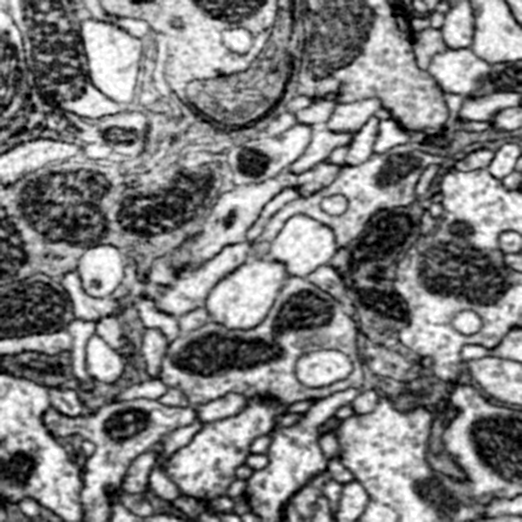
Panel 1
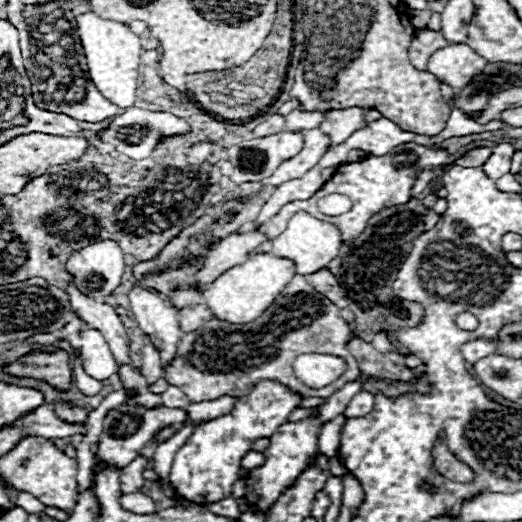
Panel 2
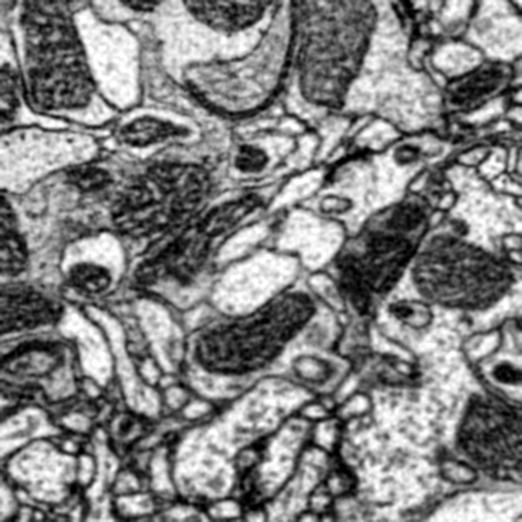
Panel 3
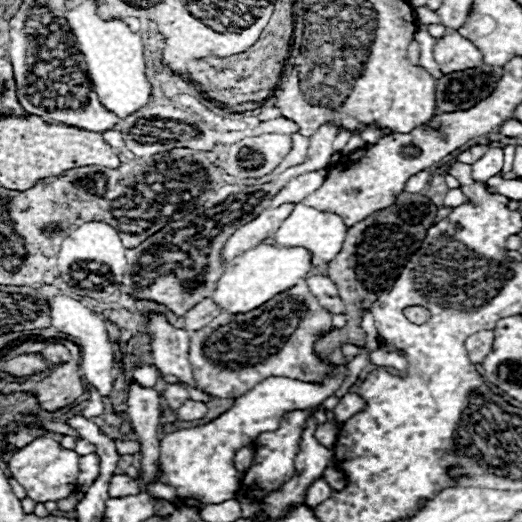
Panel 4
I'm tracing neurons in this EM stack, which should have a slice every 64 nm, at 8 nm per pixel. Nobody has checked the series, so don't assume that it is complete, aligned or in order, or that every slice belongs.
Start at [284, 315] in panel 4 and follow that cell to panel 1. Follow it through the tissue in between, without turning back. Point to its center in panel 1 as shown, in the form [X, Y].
[207, 364]

